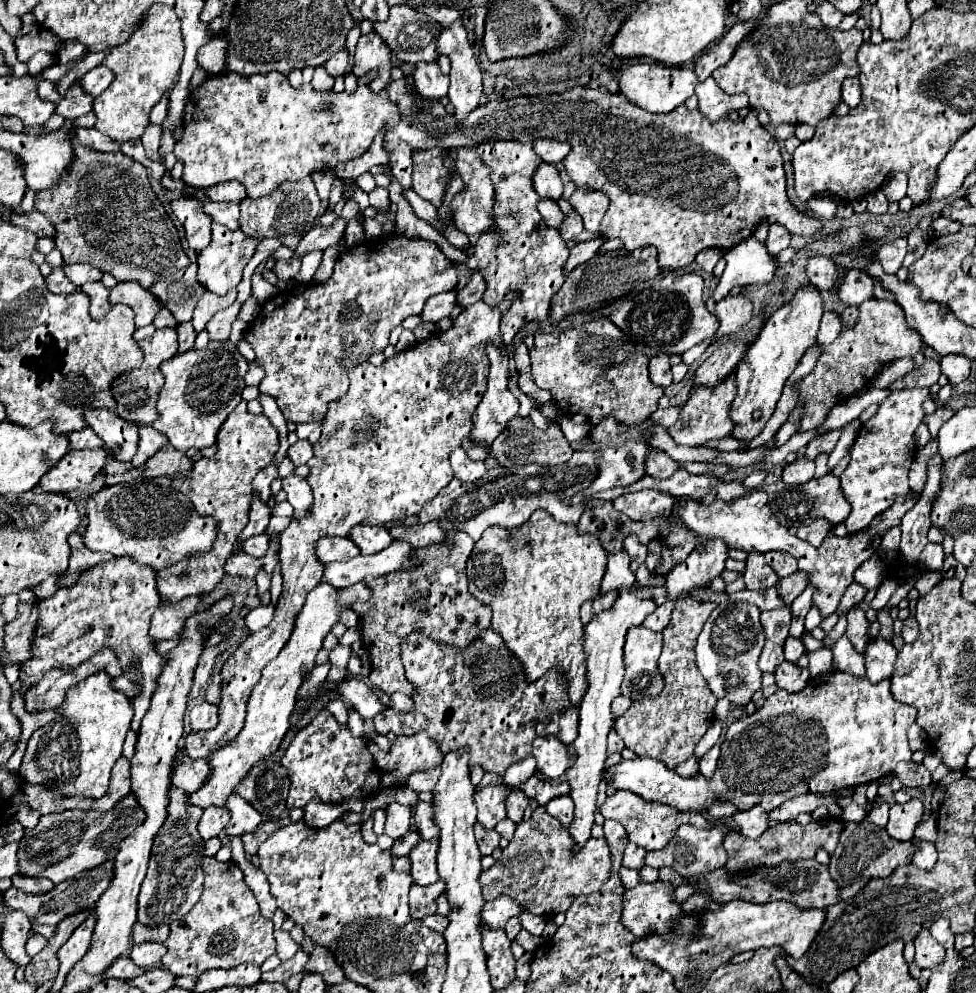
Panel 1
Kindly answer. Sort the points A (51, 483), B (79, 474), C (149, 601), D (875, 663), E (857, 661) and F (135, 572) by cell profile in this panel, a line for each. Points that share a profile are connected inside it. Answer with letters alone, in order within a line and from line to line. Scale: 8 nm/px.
A B
C F
D
E

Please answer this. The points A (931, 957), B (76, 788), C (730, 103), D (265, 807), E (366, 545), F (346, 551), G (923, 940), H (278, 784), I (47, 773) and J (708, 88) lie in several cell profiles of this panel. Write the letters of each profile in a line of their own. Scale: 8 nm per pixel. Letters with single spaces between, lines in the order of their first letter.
A G
B I
C J
D H
E
F

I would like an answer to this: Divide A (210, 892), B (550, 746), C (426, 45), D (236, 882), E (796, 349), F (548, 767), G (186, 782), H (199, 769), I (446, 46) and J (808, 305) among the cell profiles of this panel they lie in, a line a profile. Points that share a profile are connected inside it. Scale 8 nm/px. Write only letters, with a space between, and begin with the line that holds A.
A D
B F
C
E J
G H
I

